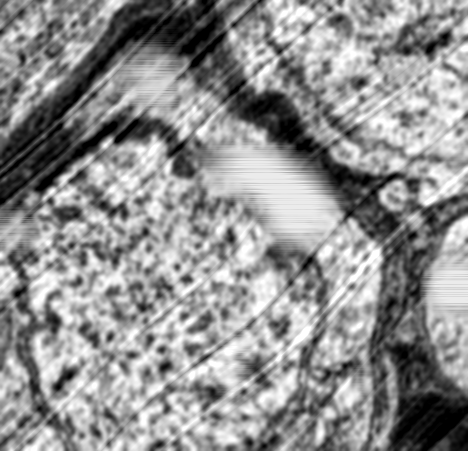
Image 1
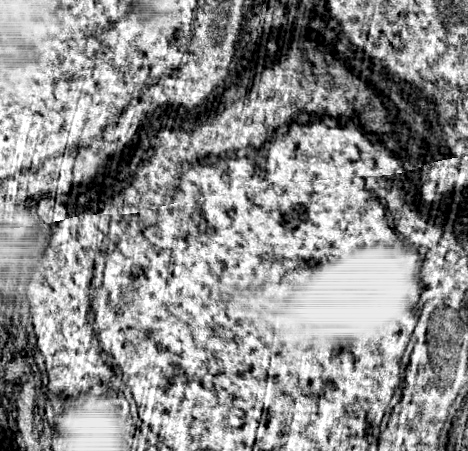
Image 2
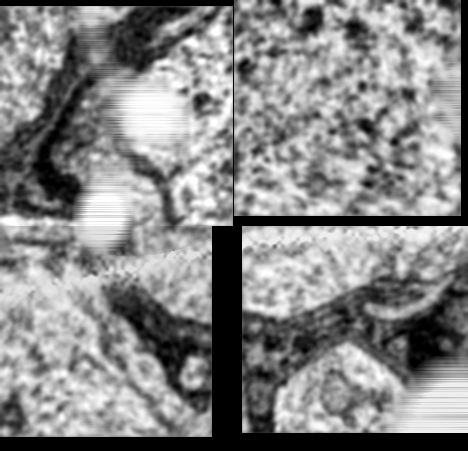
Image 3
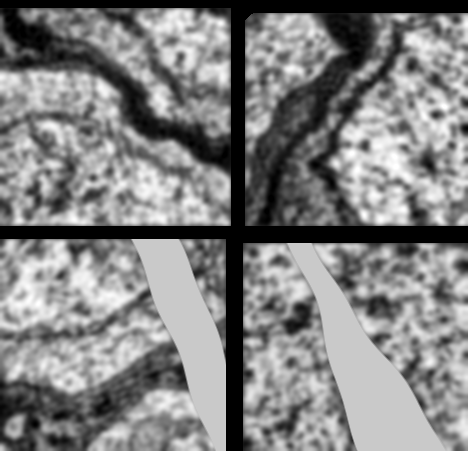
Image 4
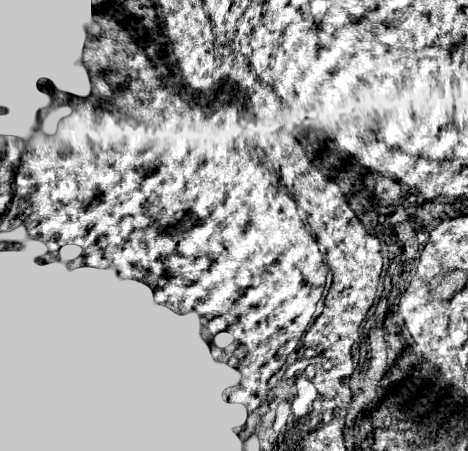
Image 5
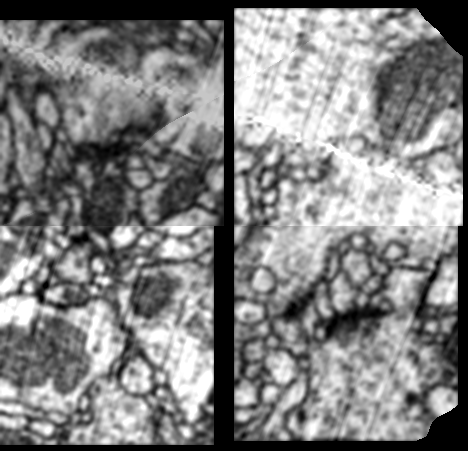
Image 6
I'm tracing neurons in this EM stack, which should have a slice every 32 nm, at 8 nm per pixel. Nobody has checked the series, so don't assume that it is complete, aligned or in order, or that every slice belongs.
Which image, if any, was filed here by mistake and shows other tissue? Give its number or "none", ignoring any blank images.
6

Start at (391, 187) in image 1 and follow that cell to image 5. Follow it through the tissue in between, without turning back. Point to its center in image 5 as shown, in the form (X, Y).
(389, 189)

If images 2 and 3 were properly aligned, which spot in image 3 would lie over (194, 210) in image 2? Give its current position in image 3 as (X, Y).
(213, 182)

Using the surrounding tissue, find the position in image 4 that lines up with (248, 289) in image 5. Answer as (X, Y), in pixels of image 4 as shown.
(78, 255)

